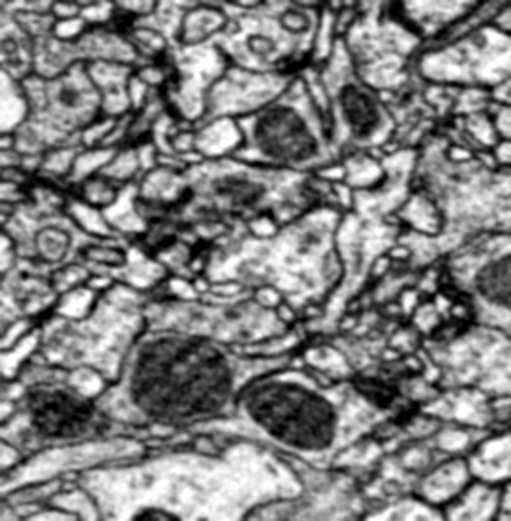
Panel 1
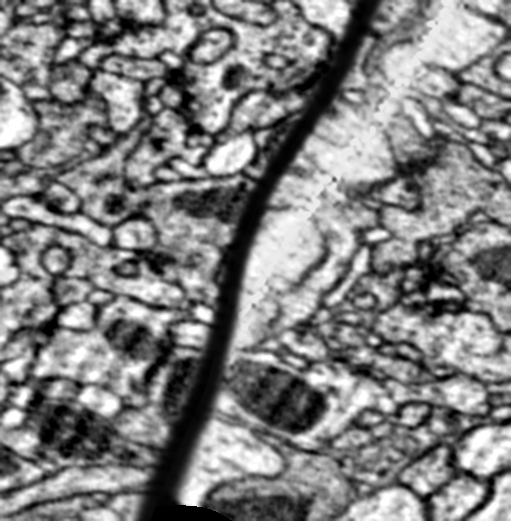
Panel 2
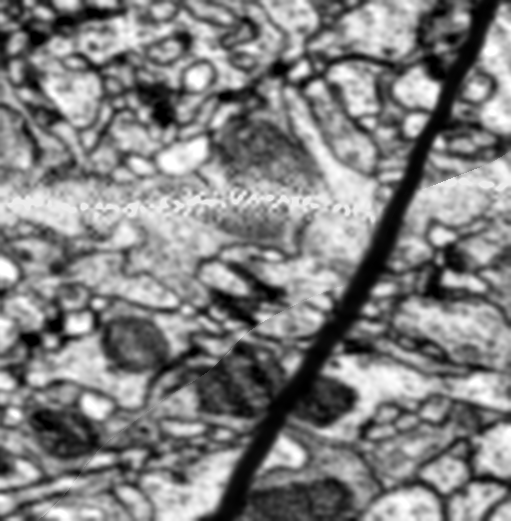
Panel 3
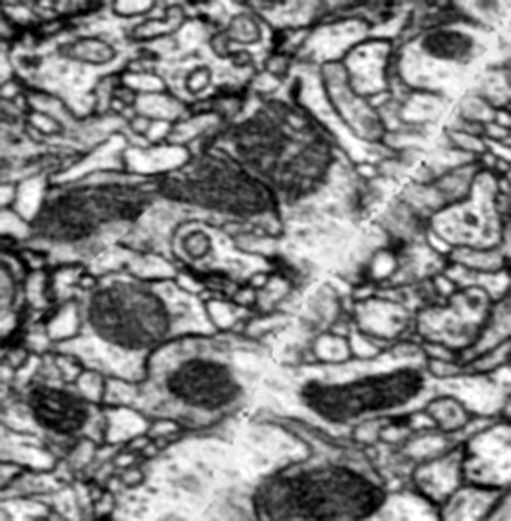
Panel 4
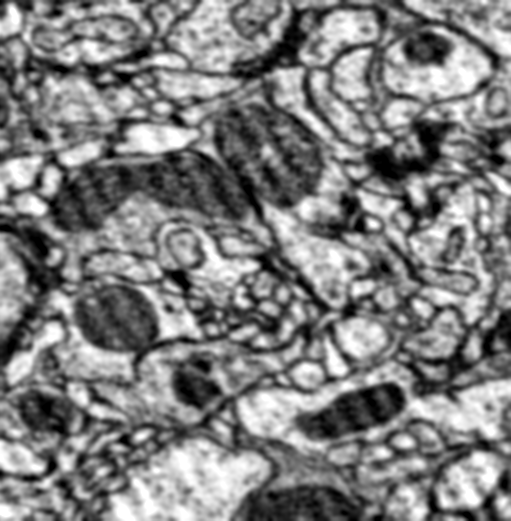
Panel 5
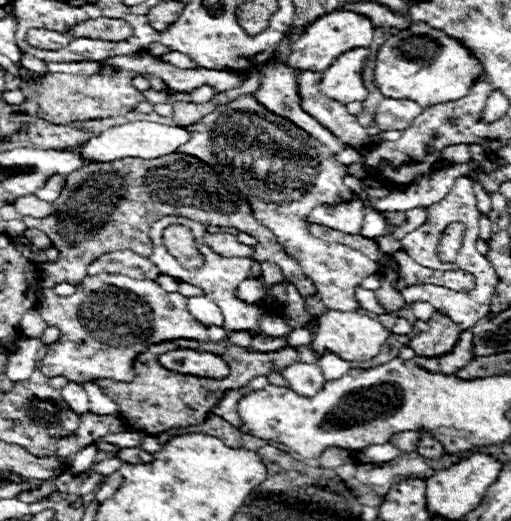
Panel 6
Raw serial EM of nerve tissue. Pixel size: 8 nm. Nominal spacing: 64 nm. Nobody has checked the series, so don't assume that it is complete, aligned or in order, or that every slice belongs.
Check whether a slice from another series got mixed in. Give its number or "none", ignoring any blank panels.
none

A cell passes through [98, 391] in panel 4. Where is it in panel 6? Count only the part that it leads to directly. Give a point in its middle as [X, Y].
[76, 397]

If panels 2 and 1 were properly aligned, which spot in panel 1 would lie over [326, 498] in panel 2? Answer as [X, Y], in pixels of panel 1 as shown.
[337, 513]

